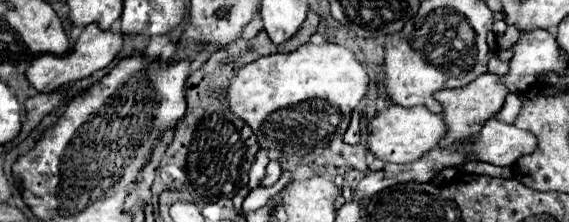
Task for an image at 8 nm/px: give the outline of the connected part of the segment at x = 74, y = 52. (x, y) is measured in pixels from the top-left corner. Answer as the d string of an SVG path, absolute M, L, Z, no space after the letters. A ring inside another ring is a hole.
M88 24L82 32L82 36L78 38L76 46L62 56L52 56L52 54L44 54L38 56L26 70L26 76L30 80L30 84L38 90L38 92L52 92L64 84L74 84L82 78L88 78L90 74L106 68L122 50L124 46L124 36L122 32L112 32L112 30L100 30L96 24Z

